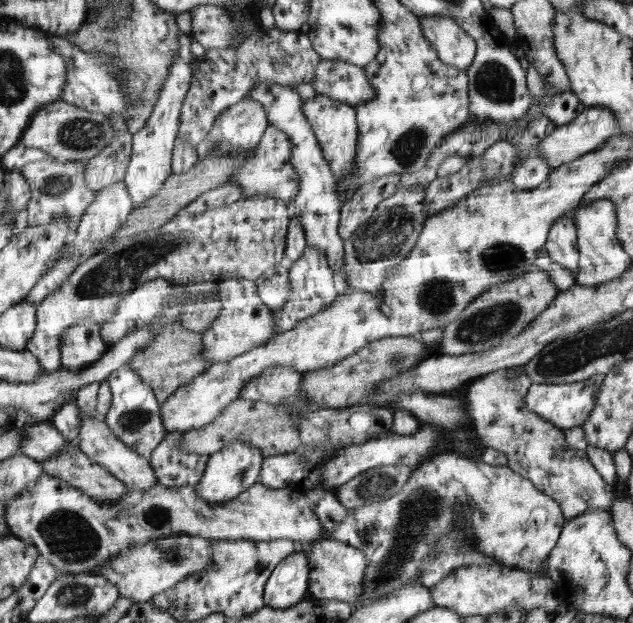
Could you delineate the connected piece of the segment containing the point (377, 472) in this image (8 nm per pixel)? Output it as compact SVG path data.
M407 465L378 466L363 471L339 488L332 489L344 507L352 508L390 499L403 489L414 467Z

